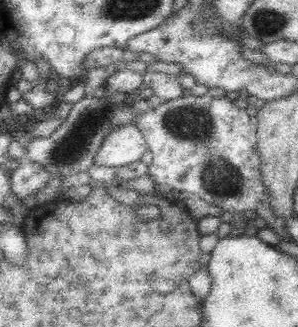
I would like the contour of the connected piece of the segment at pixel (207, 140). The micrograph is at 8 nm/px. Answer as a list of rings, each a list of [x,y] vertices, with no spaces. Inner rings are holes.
[[[184,93],[181,97],[170,99],[161,102],[156,108],[152,110],[138,113],[133,120],[133,123],[146,136],[147,148],[153,154],[153,159],[149,165],[148,175],[159,185],[162,191],[179,191],[181,195],[192,196],[200,198],[210,205],[220,207],[225,213],[232,212],[255,212],[258,205],[268,203],[268,196],[266,196],[266,189],[262,185],[262,172],[260,171],[260,157],[257,147],[257,117],[250,116],[246,113],[246,109],[238,108],[235,101],[230,101],[227,97],[211,97],[209,93],[204,96],[194,96],[189,93]]]

